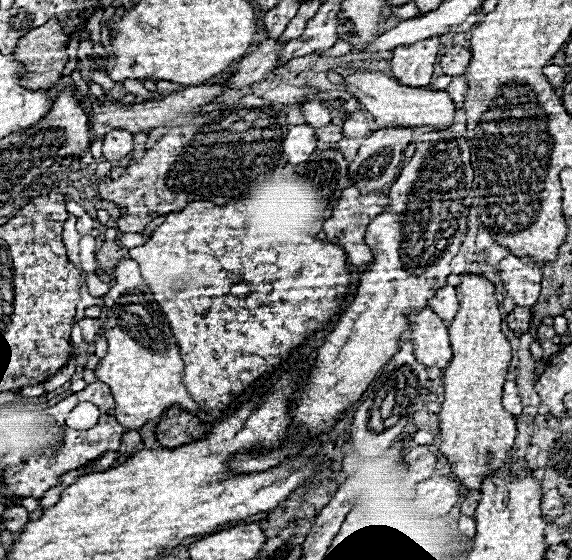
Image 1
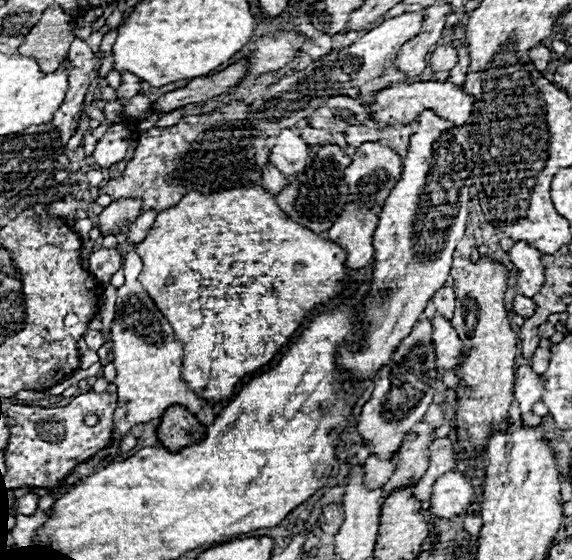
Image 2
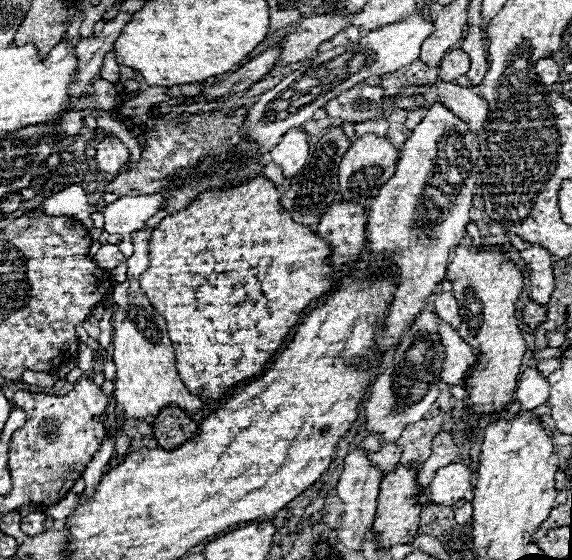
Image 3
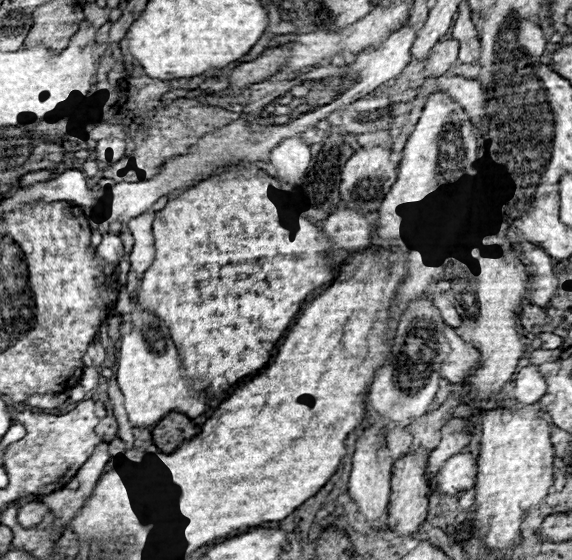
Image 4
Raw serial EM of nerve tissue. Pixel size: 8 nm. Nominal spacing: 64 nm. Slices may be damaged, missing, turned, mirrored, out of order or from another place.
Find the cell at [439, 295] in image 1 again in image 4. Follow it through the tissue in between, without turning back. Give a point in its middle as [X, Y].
[449, 312]

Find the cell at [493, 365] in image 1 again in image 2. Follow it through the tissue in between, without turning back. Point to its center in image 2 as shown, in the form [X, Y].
[487, 375]

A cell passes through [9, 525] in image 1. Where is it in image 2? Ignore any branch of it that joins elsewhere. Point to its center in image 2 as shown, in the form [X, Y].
[28, 506]

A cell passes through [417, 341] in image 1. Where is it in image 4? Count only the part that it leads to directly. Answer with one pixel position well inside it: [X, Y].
[465, 361]

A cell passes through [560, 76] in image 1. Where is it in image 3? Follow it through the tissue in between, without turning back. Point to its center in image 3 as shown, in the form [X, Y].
[547, 70]

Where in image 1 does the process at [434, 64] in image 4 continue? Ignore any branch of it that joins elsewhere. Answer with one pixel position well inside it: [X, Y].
[456, 62]

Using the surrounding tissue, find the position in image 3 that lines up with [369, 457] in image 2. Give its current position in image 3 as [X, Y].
[365, 452]

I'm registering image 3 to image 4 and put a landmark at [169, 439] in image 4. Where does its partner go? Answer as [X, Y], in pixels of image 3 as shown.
[168, 433]

